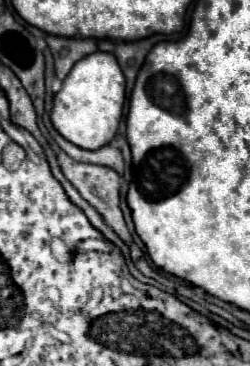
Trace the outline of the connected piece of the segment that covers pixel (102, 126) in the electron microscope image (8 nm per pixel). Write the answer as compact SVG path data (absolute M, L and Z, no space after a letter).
M94 52L84 56L74 64L70 74L64 78L62 90L54 96L54 108L50 114L54 128L66 140L86 150L98 150L106 146L118 132L124 98L126 98L124 88L126 80L114 54Z

